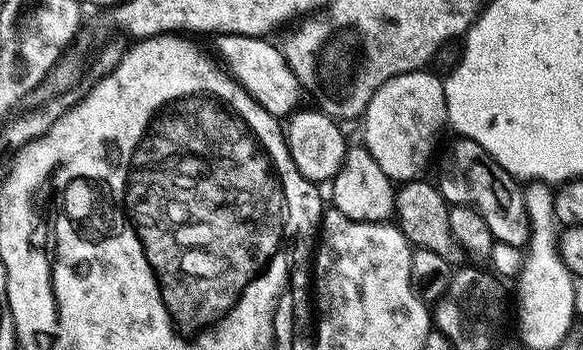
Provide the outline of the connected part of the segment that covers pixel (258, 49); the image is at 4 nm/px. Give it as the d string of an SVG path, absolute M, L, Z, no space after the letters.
M221 33L214 38L215 49L220 57L218 60L225 66L226 72L258 105L265 107L265 111L283 119L300 108L299 80L284 59L280 46L267 40L271 39L266 36L246 37L236 33Z

